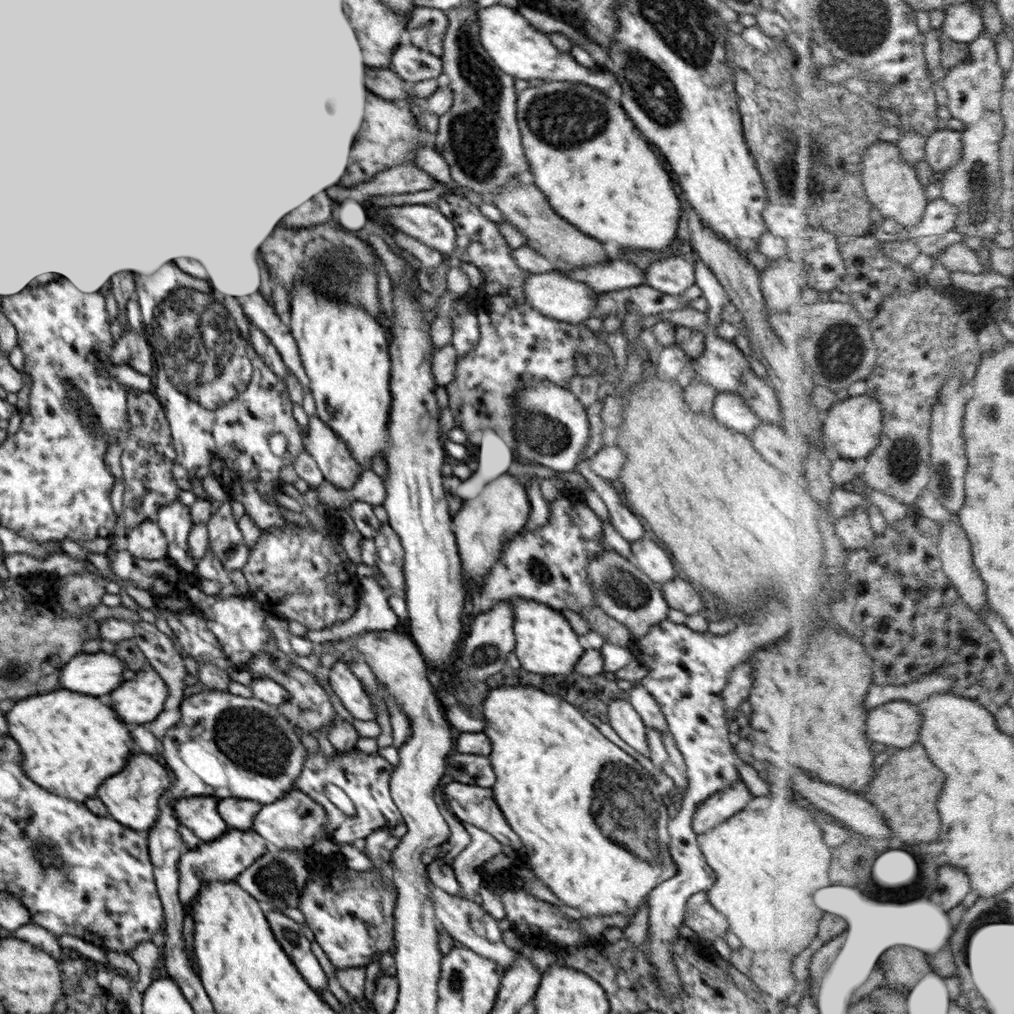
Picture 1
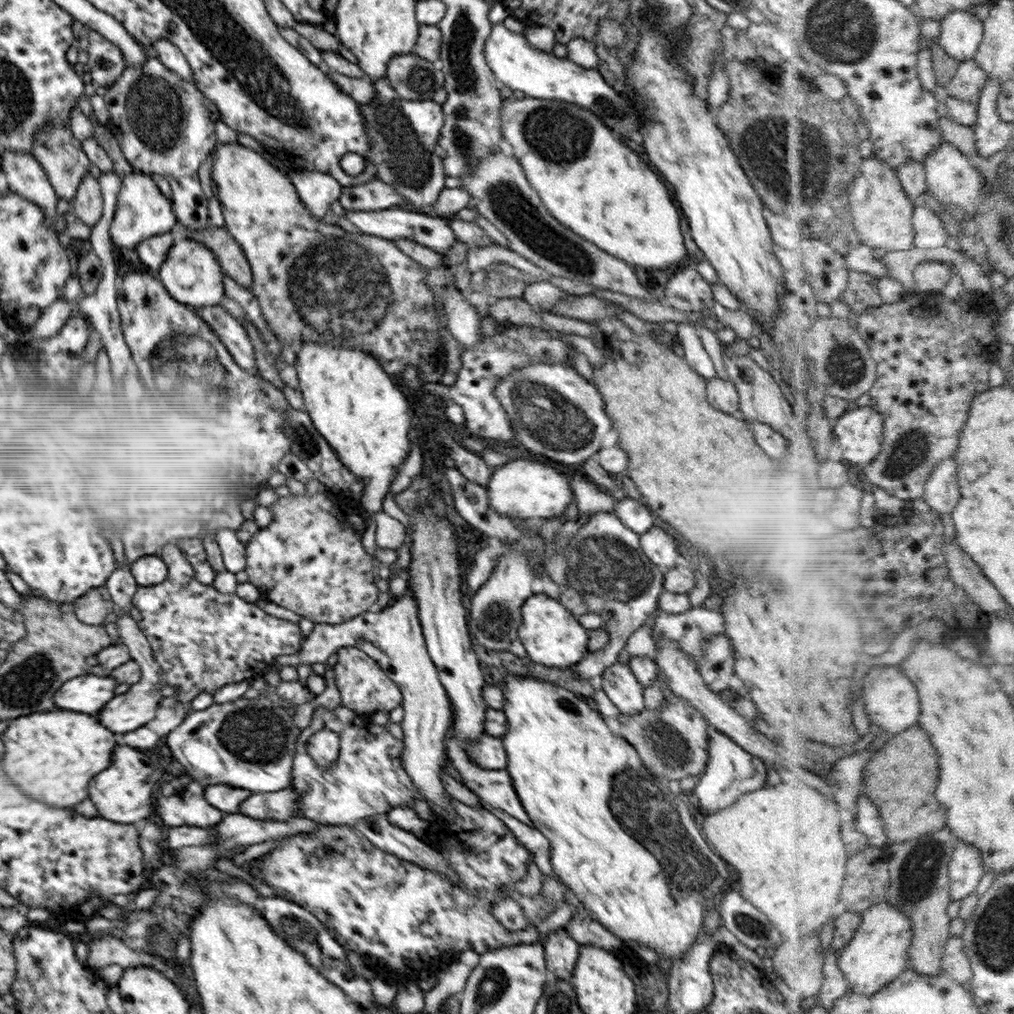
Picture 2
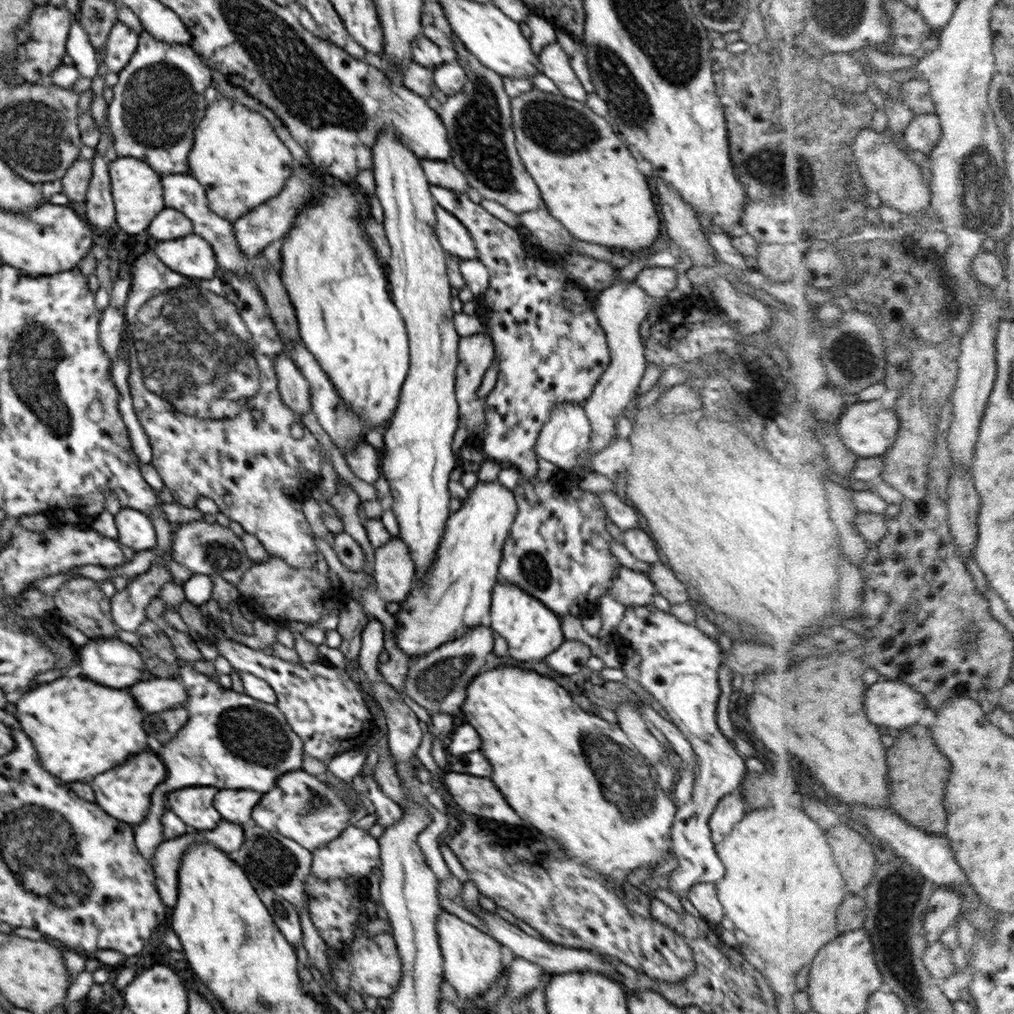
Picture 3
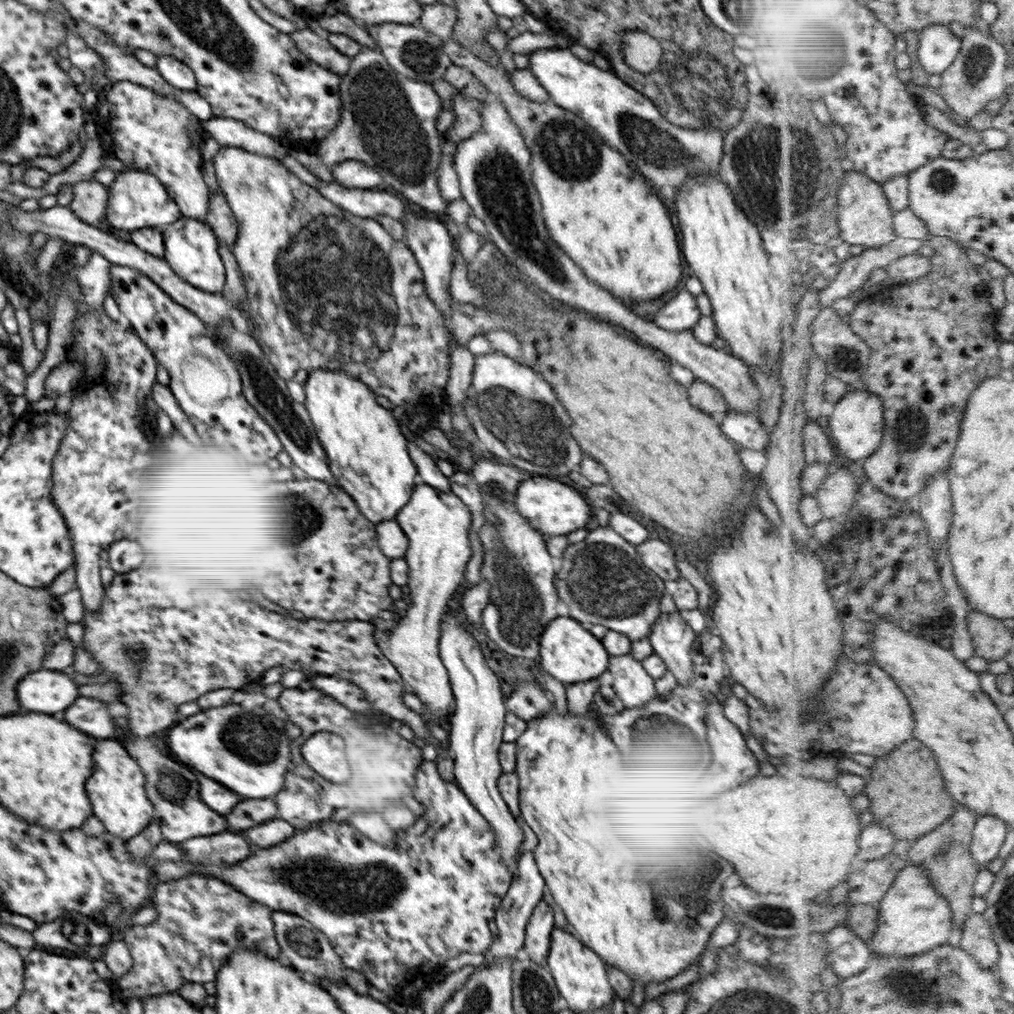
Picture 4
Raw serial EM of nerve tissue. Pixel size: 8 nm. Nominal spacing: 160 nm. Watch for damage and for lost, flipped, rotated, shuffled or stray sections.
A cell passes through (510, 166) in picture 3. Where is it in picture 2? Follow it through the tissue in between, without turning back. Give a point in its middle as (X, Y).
(473, 129)

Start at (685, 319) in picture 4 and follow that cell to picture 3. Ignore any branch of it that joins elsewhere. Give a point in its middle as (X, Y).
(657, 282)

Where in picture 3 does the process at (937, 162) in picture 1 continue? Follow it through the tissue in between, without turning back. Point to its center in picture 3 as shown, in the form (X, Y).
(926, 135)

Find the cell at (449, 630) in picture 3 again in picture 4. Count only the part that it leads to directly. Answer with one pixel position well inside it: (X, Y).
(552, 508)

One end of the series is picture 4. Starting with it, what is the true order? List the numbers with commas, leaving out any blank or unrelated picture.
4, 2, 1, 3

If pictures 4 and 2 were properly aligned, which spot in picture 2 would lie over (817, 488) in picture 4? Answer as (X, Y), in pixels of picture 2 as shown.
(825, 490)

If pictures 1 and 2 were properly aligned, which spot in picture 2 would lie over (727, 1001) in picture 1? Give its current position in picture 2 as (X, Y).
(751, 1001)

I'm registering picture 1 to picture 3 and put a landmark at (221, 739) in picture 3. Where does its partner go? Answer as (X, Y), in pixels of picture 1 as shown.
(225, 744)

